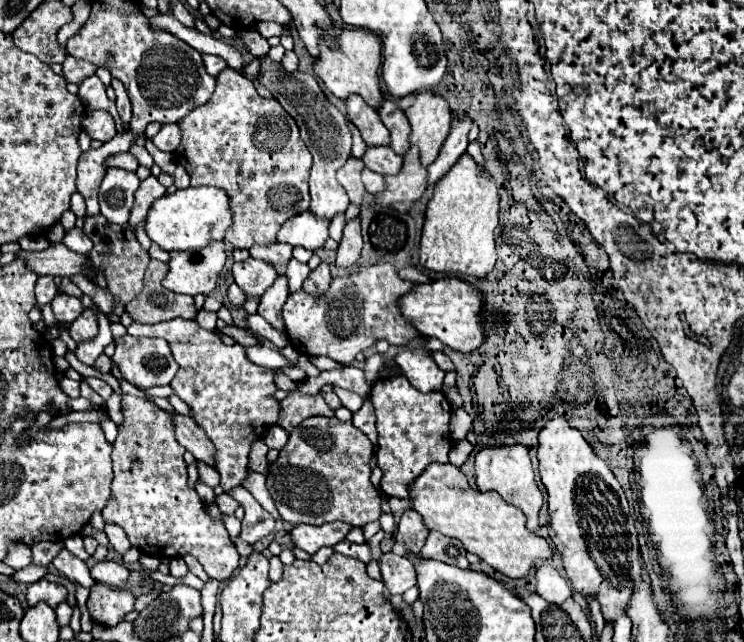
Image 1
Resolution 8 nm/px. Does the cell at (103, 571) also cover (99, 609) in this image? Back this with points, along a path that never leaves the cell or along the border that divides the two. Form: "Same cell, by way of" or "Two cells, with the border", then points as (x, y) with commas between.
Two cells, with the border (97, 583), (104, 584), (104, 586), (109, 586), (110, 588), (115, 589), (128, 588)

